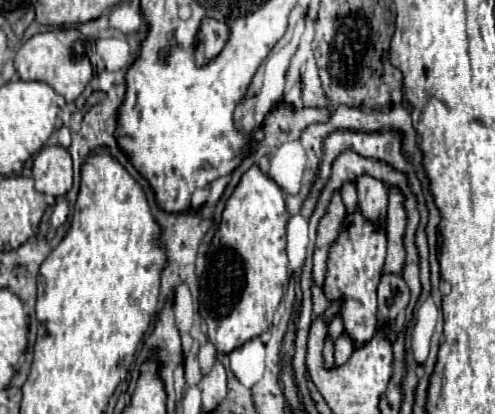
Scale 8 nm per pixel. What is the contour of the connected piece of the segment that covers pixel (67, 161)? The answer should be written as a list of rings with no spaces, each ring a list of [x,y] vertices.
[[[45,146],[33,162],[35,188],[43,194],[65,196],[73,184],[73,162],[67,148]]]

